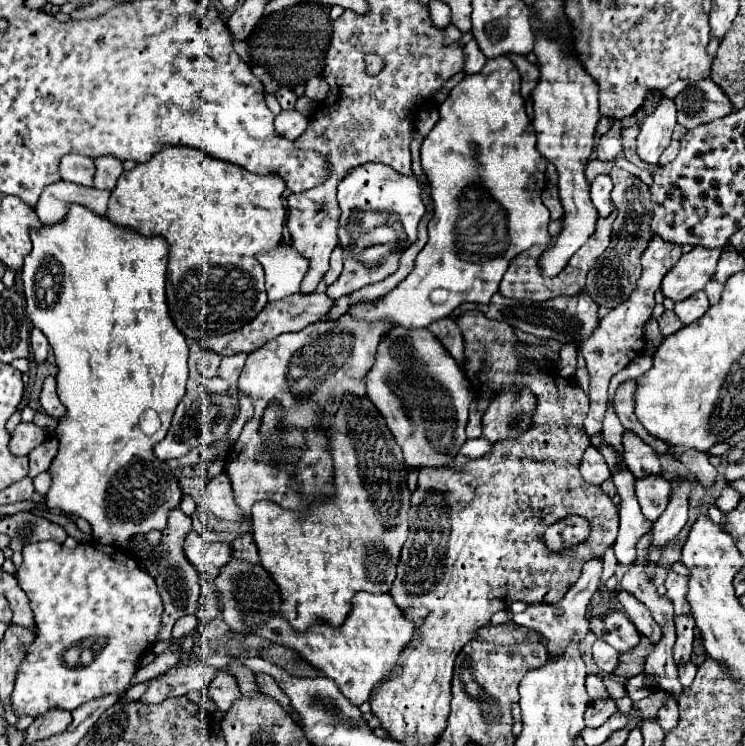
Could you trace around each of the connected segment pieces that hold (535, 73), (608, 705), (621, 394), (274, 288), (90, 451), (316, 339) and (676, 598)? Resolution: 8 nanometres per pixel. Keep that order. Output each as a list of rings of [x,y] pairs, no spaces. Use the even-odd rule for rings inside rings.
[[[508,55],[508,57],[510,57],[510,61],[518,67],[520,75],[522,75],[522,97],[524,97],[526,101],[530,101],[530,99],[532,99],[530,93],[532,93],[532,89],[536,87],[536,83],[540,81],[540,71],[538,71],[538,67],[532,65],[526,57],[520,57],[520,55]]]
[[[598,699],[598,701],[590,701],[588,711],[586,711],[586,725],[590,727],[598,727],[604,721],[608,721],[614,713],[616,713],[616,701],[610,699]]]
[[[628,379],[628,381],[620,383],[620,387],[616,389],[616,395],[614,395],[614,399],[612,399],[614,411],[616,411],[618,419],[620,419],[620,423],[624,425],[624,429],[628,429],[628,431],[636,433],[638,437],[642,437],[644,443],[652,445],[658,453],[664,453],[664,451],[666,451],[666,445],[664,445],[662,441],[658,441],[658,439],[652,439],[652,437],[644,431],[644,427],[640,427],[640,421],[638,421],[636,415],[634,415],[634,391],[636,391],[636,381]]]
[[[276,245],[272,251],[258,255],[266,273],[268,299],[284,299],[300,293],[302,277],[308,271],[308,261],[294,249]]]
[[[70,205],[68,217],[56,225],[50,227],[42,227],[38,231],[30,233],[32,239],[32,251],[24,257],[24,269],[22,269],[22,283],[24,283],[24,297],[26,297],[26,311],[30,321],[34,323],[36,329],[40,329],[52,351],[56,357],[56,367],[58,367],[58,375],[56,375],[56,387],[58,387],[58,397],[66,407],[64,417],[58,421],[56,427],[56,437],[58,437],[58,453],[56,459],[52,461],[52,467],[48,469],[52,483],[48,493],[44,495],[46,499],[46,507],[48,509],[58,509],[64,515],[74,515],[74,517],[82,517],[90,523],[92,527],[92,537],[94,541],[102,543],[102,545],[122,545],[128,539],[132,539],[134,535],[140,533],[148,533],[152,529],[162,531],[166,527],[166,519],[168,519],[168,511],[176,509],[182,501],[182,489],[180,483],[176,481],[174,473],[170,471],[168,463],[160,461],[154,457],[154,445],[160,443],[168,429],[170,429],[170,421],[174,417],[176,405],[180,403],[180,399],[186,393],[186,381],[188,381],[188,345],[186,339],[180,331],[176,331],[170,315],[168,315],[168,305],[166,305],[166,263],[168,263],[168,245],[162,237],[144,237],[138,235],[134,231],[128,231],[124,227],[118,227],[114,223],[108,223],[106,217],[96,217],[92,211],[88,211],[82,205]]]
[[[344,313],[336,321],[320,321],[304,331],[280,335],[248,355],[238,387],[252,397],[254,417],[244,425],[234,443],[234,453],[226,459],[226,475],[234,485],[234,501],[240,507],[242,519],[250,519],[252,505],[262,499],[296,511],[296,507],[308,503],[308,495],[328,491],[332,457],[328,455],[328,435],[324,435],[324,427],[328,427],[332,415],[336,415],[340,399],[346,395],[366,397],[364,377],[376,361],[376,347],[384,331],[392,327],[394,323],[388,323],[388,319],[360,321]],[[332,333],[346,337],[332,341]],[[270,401],[278,401],[284,407],[280,421],[284,431],[280,441],[276,441],[278,447],[270,447],[266,453],[266,449],[260,449],[260,419]],[[320,413],[328,415],[324,427],[320,427]]]
[[[670,571],[668,573],[668,579],[666,579],[666,597],[672,599],[674,603],[674,611],[676,615],[686,615],[690,613],[690,607],[688,607],[688,601],[686,601],[686,593],[688,593],[688,579]]]

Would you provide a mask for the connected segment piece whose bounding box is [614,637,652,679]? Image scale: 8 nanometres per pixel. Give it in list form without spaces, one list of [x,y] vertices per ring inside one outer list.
[[[642,637],[638,647],[620,655],[620,665],[616,667],[614,675],[620,679],[630,679],[644,673],[644,661],[650,651],[652,651],[652,643],[648,641],[648,637]]]

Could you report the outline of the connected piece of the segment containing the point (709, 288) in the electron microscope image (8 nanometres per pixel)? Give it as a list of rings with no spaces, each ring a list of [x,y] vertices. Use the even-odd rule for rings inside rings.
[[[710,281],[708,285],[706,285],[706,295],[708,295],[708,299],[710,299],[710,303],[714,305],[714,303],[718,303],[720,301],[720,295],[722,295],[722,283],[718,283],[718,281]]]

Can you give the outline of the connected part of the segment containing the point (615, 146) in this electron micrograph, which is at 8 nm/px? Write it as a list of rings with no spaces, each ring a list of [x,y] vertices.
[[[614,121],[612,129],[600,137],[596,153],[598,153],[598,159],[602,159],[602,161],[612,161],[618,155],[622,155],[622,137],[620,137],[620,123],[618,121]]]

